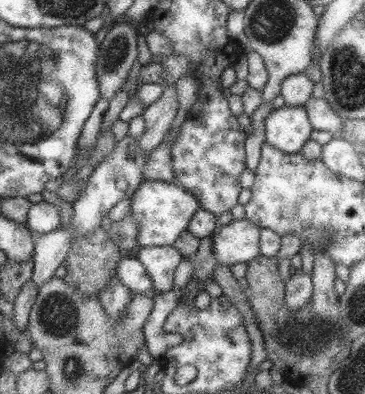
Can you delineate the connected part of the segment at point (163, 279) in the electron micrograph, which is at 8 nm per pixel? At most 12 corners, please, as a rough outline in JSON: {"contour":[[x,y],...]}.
{"contour":[[172,245],[137,248],[154,291],[169,291],[182,255]]}

